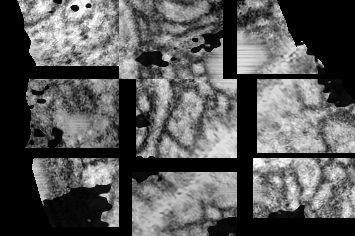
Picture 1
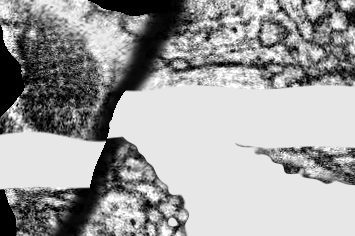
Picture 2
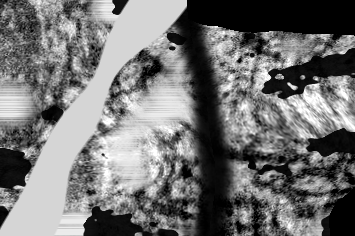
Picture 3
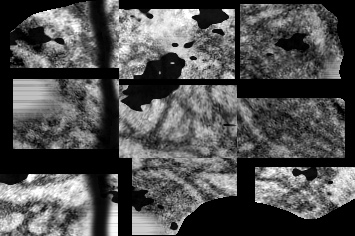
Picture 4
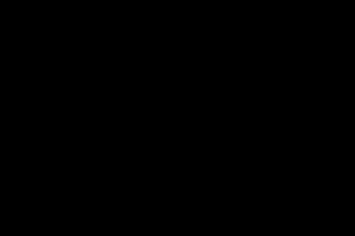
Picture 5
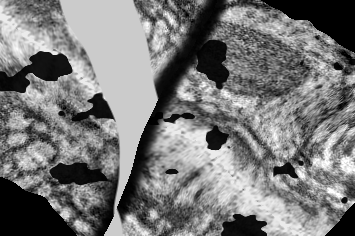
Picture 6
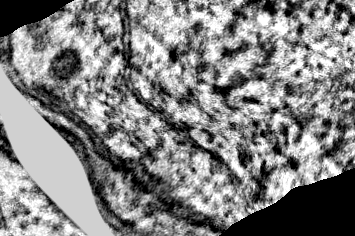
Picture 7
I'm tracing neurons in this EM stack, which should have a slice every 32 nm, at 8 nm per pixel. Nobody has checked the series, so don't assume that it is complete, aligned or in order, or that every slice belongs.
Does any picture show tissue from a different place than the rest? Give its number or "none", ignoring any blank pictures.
7

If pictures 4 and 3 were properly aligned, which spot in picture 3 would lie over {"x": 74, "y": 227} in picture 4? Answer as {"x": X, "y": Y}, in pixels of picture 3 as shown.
{"x": 263, "y": 140}

